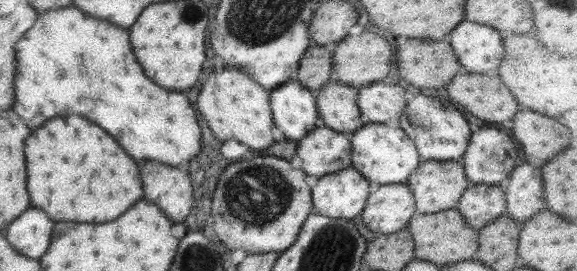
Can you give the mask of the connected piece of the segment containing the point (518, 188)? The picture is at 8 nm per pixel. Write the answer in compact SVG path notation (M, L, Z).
M518 163L504 181L502 191L505 198L504 214L509 214L519 224L545 206L541 170L529 164Z

